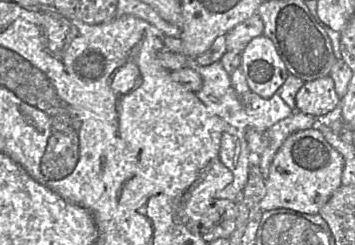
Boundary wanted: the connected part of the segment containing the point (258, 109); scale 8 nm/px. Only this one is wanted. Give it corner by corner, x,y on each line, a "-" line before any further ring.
220,61
207,66
195,66
195,70
201,76
202,87
196,92
197,98
224,123
219,159
232,173
230,184
215,196
217,199
228,199
238,202
244,186
247,183
250,166
253,163
252,155
247,147
245,134
248,130
266,132
278,121
292,115
295,109
290,108
276,92
271,98
264,99
256,94
251,95
249,106
242,105
239,95
233,89
230,75
225,71

